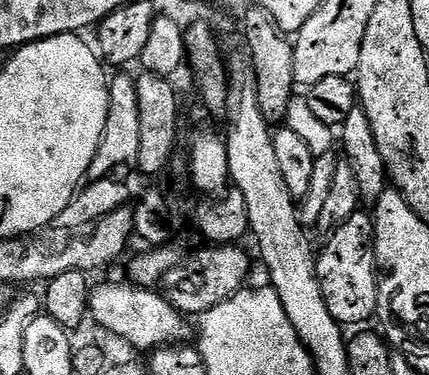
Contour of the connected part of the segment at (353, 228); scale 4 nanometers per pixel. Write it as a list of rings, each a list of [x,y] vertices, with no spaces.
[[[357,212],[337,230],[327,235],[324,247],[319,247],[316,256],[318,284],[330,308],[330,316],[341,327],[360,328],[376,318],[380,279],[376,272],[376,241],[374,240],[374,218],[371,213]]]

